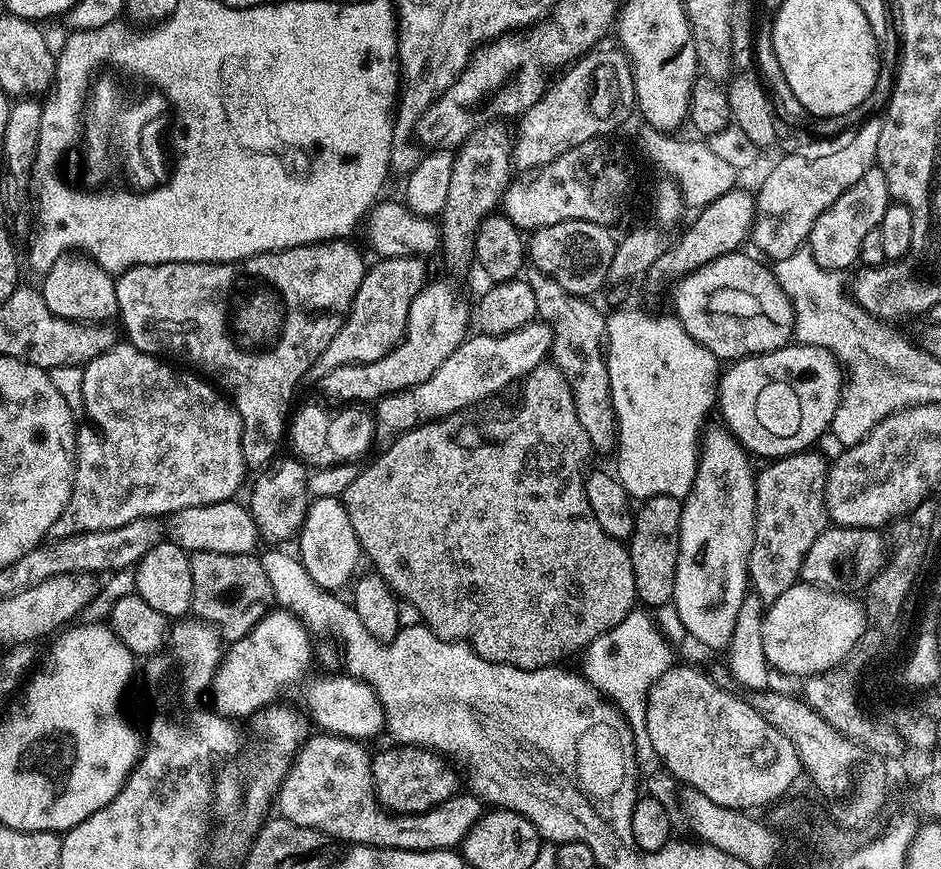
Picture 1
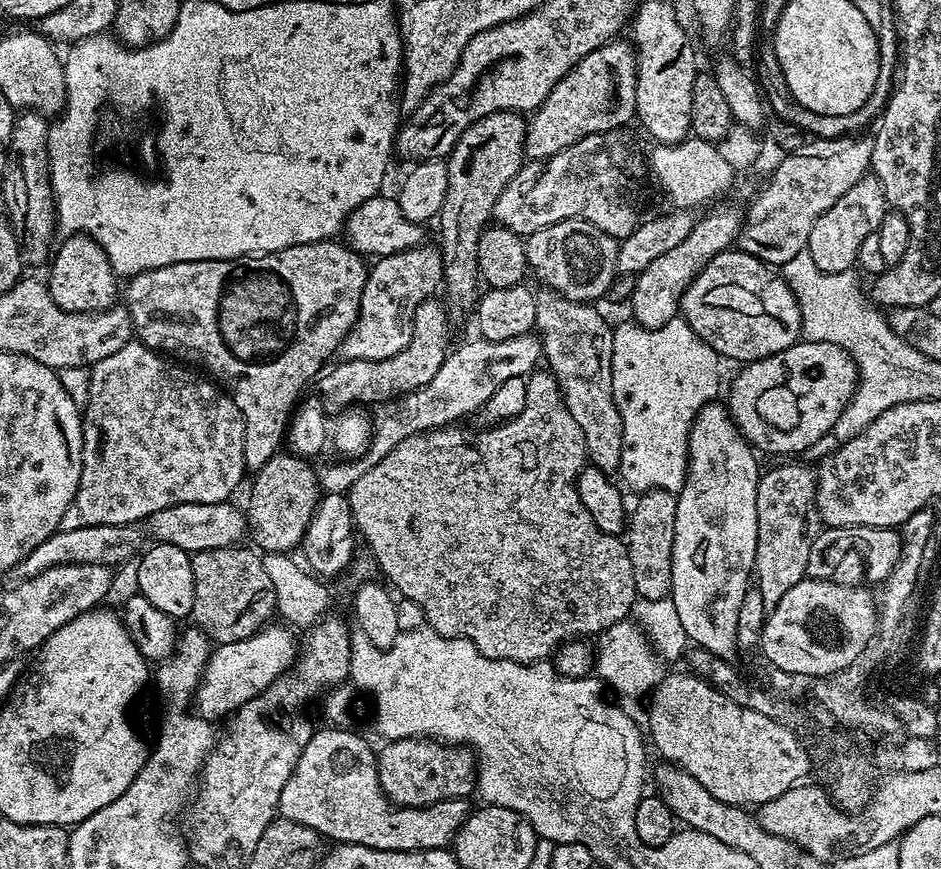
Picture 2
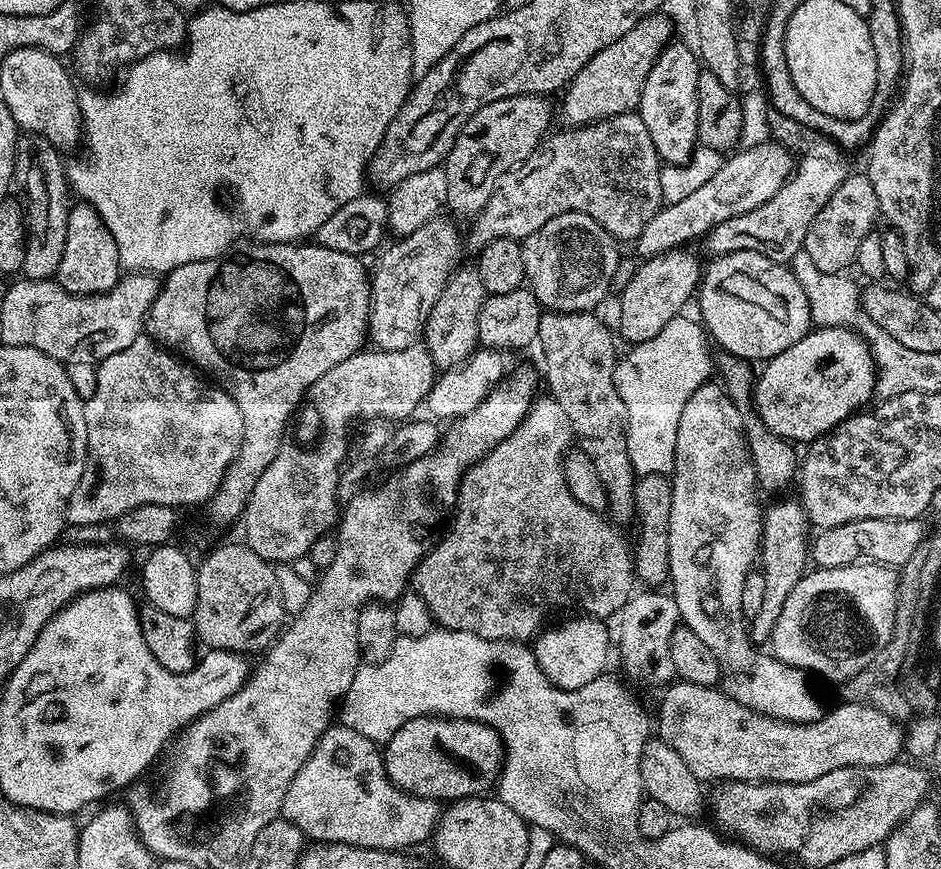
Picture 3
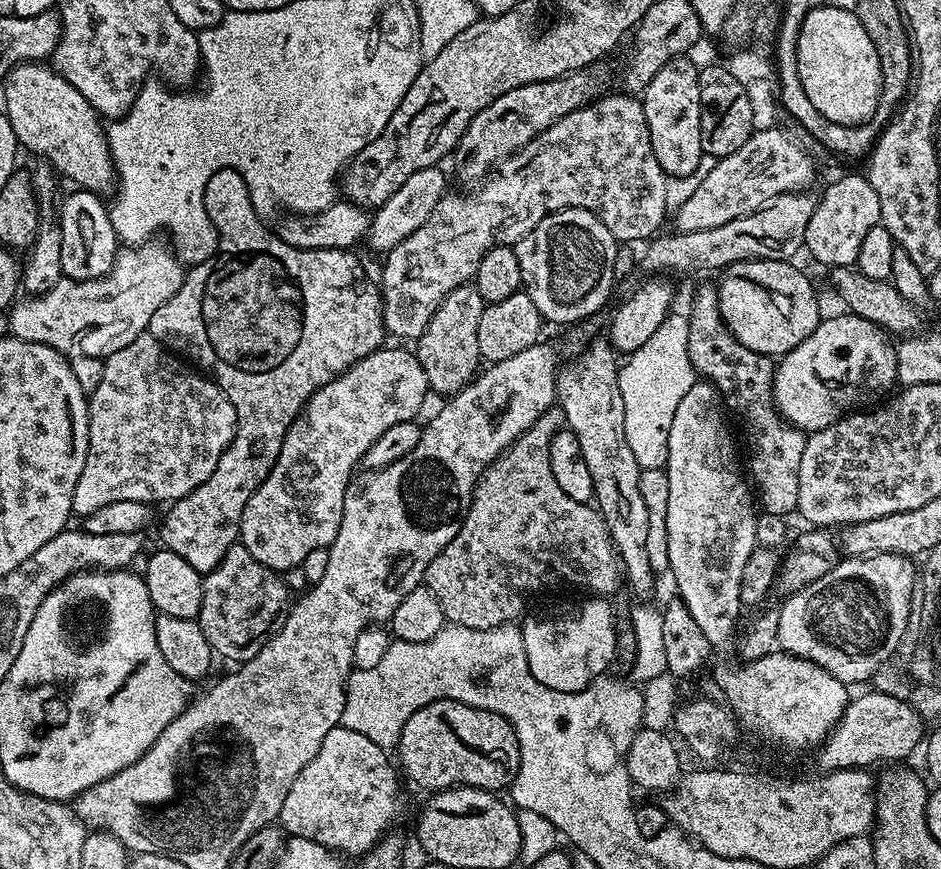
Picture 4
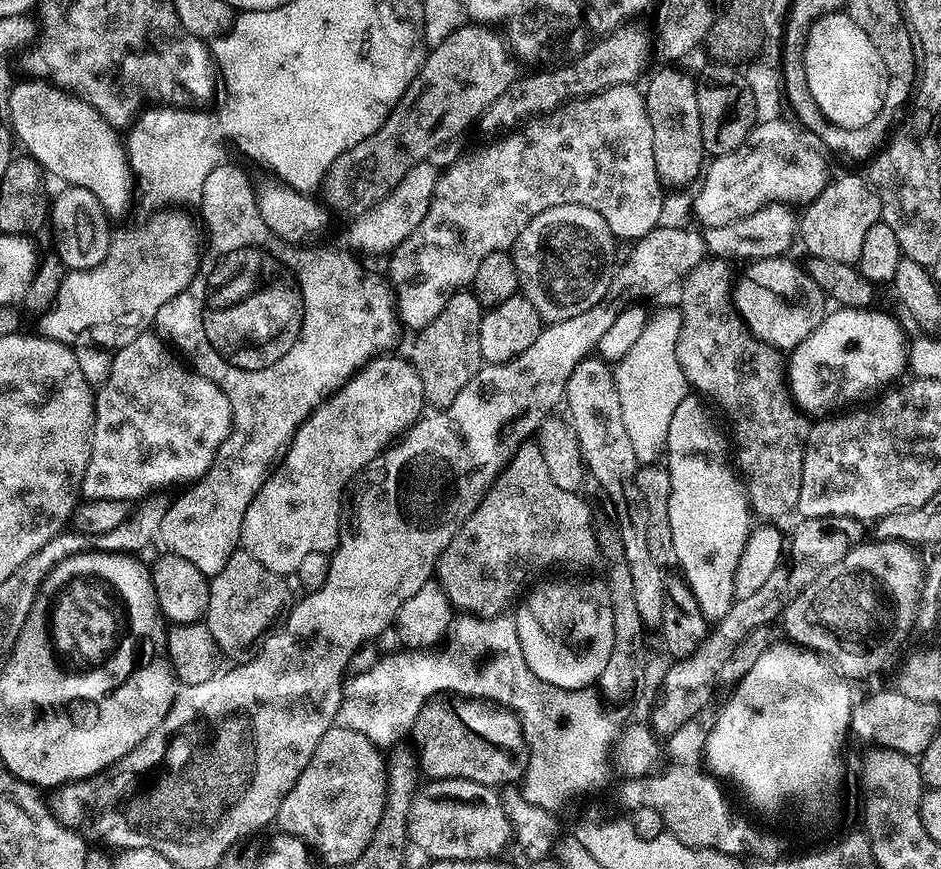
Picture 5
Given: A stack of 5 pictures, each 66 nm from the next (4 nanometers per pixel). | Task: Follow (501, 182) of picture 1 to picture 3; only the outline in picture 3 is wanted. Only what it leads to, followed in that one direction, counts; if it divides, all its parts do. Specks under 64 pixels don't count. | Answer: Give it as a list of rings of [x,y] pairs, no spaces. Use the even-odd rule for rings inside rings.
[[[511,96],[502,98],[498,102],[483,104],[478,111],[464,123],[454,146],[448,151],[448,156],[443,162],[446,174],[446,198],[448,199],[447,211],[452,211],[453,217],[468,216],[475,218],[479,212],[490,202],[492,192],[496,189],[501,178],[517,164],[521,164],[528,155],[540,147],[542,141],[549,135],[554,108],[548,105],[548,96]],[[461,263],[453,270],[451,278],[446,282],[442,294],[438,294],[424,322],[422,343],[437,369],[456,368],[459,364],[467,362],[473,352],[477,351],[480,343],[478,314],[482,310],[485,299],[486,293],[478,278],[478,270],[471,263]]]

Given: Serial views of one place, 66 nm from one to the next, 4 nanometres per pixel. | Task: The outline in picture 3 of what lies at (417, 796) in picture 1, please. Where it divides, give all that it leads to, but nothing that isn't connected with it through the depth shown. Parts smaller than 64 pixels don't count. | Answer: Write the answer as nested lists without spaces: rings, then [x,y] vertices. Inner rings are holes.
[[[419,716],[398,730],[382,748],[386,774],[403,792],[437,802],[480,796],[497,783],[504,766],[504,743],[488,724],[453,720],[451,716]]]

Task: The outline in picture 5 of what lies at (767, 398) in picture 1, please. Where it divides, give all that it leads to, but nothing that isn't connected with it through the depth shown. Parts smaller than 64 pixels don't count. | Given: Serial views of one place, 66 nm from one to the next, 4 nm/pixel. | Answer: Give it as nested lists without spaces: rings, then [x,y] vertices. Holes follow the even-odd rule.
[[[840,306],[834,311],[837,312],[829,311],[825,315],[810,338],[791,349],[786,360],[788,390],[796,407],[812,418],[867,401],[867,396],[883,384],[899,381],[910,360],[906,340],[904,344],[904,328],[890,313],[872,312],[871,307]]]

